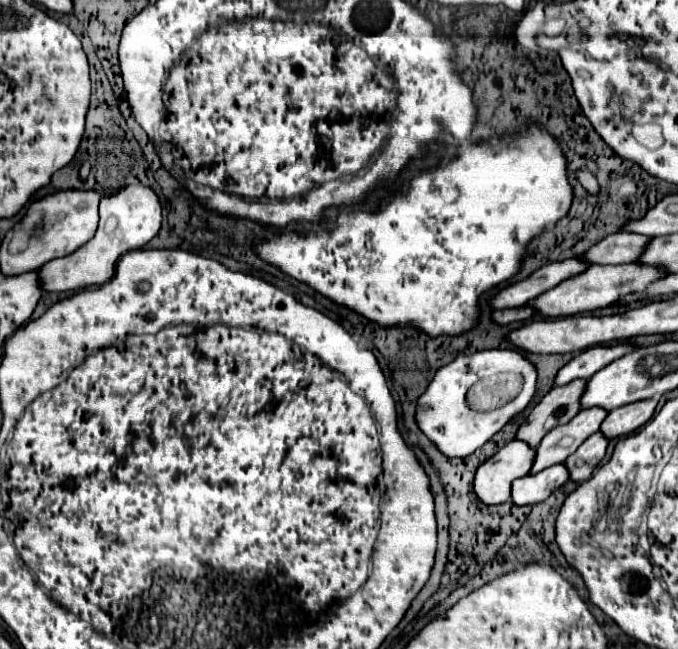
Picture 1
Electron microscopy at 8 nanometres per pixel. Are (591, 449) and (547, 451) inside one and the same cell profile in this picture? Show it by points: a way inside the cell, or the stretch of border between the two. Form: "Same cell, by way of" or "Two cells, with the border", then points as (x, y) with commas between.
Two cells, with the border (564, 463), (592, 434), (595, 434), (596, 432), (600, 431)

